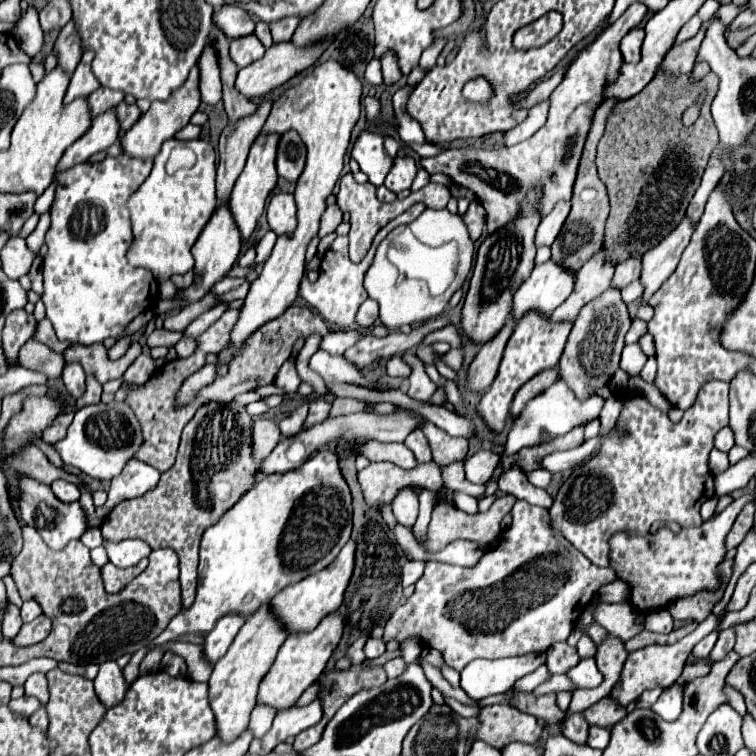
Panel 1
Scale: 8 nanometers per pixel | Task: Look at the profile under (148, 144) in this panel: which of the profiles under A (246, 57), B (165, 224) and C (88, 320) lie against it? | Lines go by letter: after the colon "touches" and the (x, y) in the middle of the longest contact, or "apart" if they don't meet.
A: apart
B: touches (162, 145)
C: touches (136, 157)

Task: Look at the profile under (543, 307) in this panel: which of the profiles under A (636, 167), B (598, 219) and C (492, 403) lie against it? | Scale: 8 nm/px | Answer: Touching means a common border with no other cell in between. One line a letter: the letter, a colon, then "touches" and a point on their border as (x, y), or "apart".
A: apart
B: touches (562, 267)
C: touches (530, 311)

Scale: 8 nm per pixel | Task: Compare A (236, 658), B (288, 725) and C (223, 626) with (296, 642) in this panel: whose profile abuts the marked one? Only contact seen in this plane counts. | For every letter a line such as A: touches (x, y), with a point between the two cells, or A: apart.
A: touches (268, 669)
B: touches (285, 708)
C: apart

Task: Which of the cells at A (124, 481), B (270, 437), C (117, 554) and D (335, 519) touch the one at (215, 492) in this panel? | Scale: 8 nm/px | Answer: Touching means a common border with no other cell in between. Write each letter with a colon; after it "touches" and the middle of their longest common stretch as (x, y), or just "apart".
A: touches (133, 497)
B: touches (250, 443)
C: touches (131, 538)
D: touches (200, 541)

